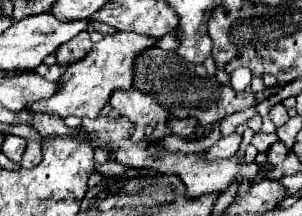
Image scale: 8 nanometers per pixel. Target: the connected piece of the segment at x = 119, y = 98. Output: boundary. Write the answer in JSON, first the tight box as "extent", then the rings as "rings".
{"extent":[109,90,169,142],"rings":[[[115,90],[109,98],[109,108],[113,112],[119,112],[119,116],[125,116],[131,120],[133,124],[133,132],[131,132],[131,140],[139,142],[145,138],[145,128],[151,126],[153,132],[157,132],[157,140],[165,138],[169,134],[165,122],[169,120],[169,112],[165,112],[163,106],[155,104],[155,100],[151,100],[149,96],[145,96],[139,90]]]}

